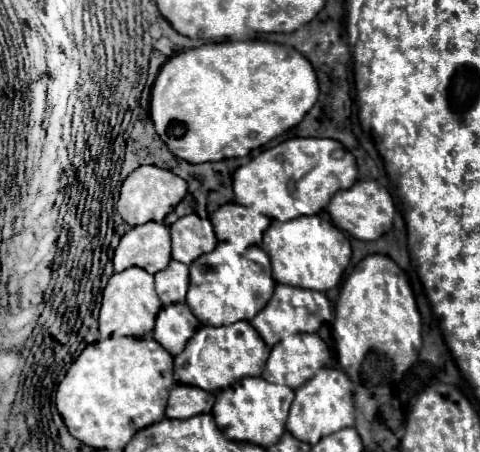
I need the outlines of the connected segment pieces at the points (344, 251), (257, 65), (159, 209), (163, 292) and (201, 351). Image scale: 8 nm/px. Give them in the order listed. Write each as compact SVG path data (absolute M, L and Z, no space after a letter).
M299 216L287 222L273 220L267 228L267 234L263 234L261 248L271 258L275 282L317 292L335 288L341 282L341 276L351 260L349 238L331 222L319 216Z
M243 40L243 42L221 42L221 43L206 43L199 48L191 48L191 50L183 50L175 56L171 56L165 66L161 68L153 90L151 90L151 106L149 106L149 114L151 120L155 124L157 134L161 136L161 140L167 144L169 152L185 162L191 164L203 164L205 162L219 162L225 158L239 158L239 156L247 156L251 150L265 146L267 142L271 142L273 138L277 138L279 134L287 132L289 128L297 126L303 116L313 108L313 104L317 102L319 97L319 84L315 70L311 68L309 60L299 54L295 48L291 46L283 46L283 44L273 44L273 42L261 42L261 40Z
M139 166L139 170L131 172L121 186L121 196L117 202L117 212L129 226L139 226L147 222L163 222L163 218L173 212L173 208L187 194L187 182L177 174L157 168L157 166Z
M171 260L165 270L155 274L155 290L163 306L185 302L187 286L189 286L189 266L183 262Z
M235 322L231 326L201 326L187 342L185 350L175 356L175 380L187 386L199 386L207 392L217 392L245 376L261 376L271 348L259 338L249 322Z

